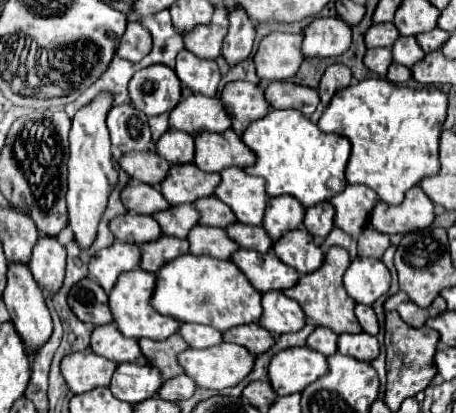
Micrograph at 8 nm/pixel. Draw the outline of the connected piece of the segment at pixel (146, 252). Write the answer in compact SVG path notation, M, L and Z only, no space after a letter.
M159 236L157 240L145 242L139 248L141 248L139 266L147 272L157 272L165 262L169 262L181 254L187 254L189 242L173 238L173 236Z

